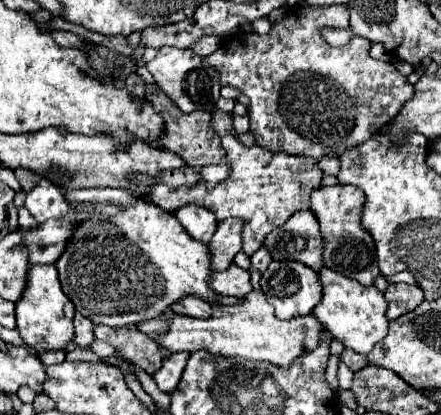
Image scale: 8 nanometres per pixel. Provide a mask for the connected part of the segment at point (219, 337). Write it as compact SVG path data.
M251 291L243 297L239 305L223 307L213 305L213 313L207 319L185 317L171 311L165 311L167 317L167 331L157 333L153 339L159 347L169 349L173 353L187 351L193 353L197 349L207 349L215 355L225 357L241 357L241 359L259 359L269 361L281 367L287 367L295 357L299 357L305 349L313 349L319 341L321 323L313 315L295 317L289 321L281 321L273 315L271 305L265 301L263 293Z

